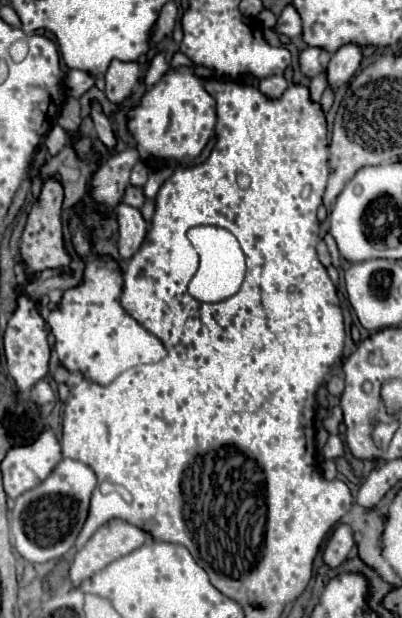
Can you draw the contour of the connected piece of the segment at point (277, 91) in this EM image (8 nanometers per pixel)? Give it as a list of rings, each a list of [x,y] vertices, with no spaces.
[[[268,76],[268,78],[262,78],[260,80],[260,86],[258,88],[268,98],[278,98],[286,90],[286,86],[288,86],[288,82],[286,82],[284,76]]]

